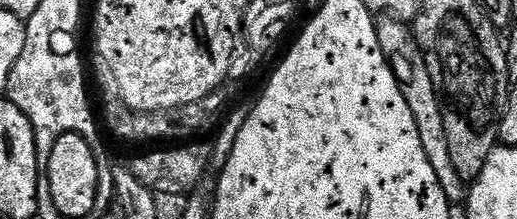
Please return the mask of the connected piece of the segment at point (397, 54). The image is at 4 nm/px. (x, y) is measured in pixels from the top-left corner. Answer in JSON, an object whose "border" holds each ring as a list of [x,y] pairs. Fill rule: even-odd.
{"border":[[[384,16],[375,26],[377,39],[381,43],[381,51],[386,55],[387,62],[399,80],[399,90],[409,103],[409,111],[413,115],[413,123],[417,123],[417,135],[421,135],[421,147],[425,147],[425,155],[437,175],[437,183],[441,183],[441,191],[445,191],[448,202],[462,202],[465,197],[465,178],[453,167],[449,155],[449,147],[445,139],[445,125],[443,123],[443,110],[439,97],[433,87],[433,79],[425,67],[425,59],[419,44],[415,42],[415,34],[404,22],[390,16]]]}

